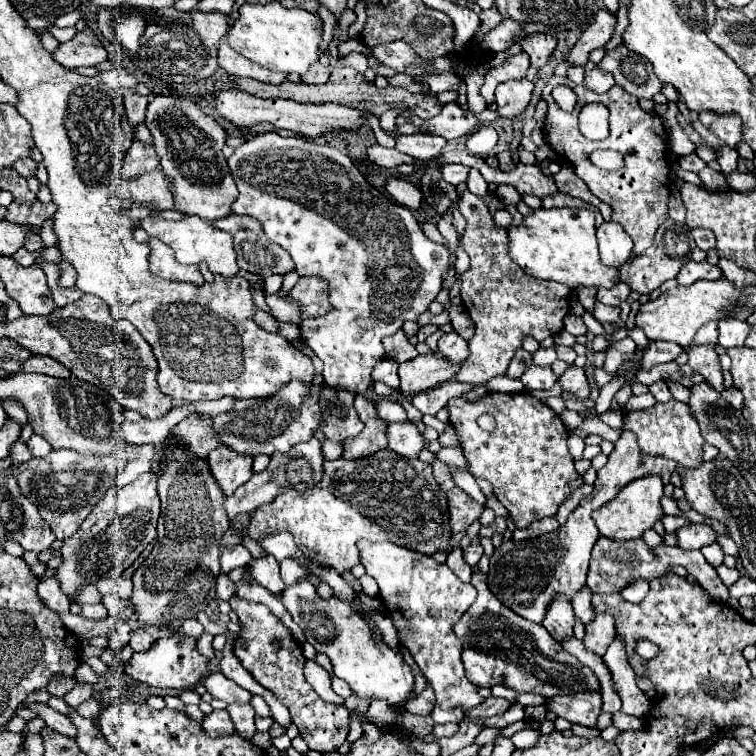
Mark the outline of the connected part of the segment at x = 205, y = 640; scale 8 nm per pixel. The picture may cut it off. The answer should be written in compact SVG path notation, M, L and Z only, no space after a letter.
M203 633L203 635L197 639L197 649L199 649L207 659L215 659L211 641L213 641L213 635L207 635L207 633Z

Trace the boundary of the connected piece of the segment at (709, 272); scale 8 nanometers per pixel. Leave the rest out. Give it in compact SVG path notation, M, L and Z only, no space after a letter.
M689 261L681 267L675 279L679 285L689 287L693 285L693 281L699 281L699 279L721 279L721 269L717 265L709 265L707 261L701 261L701 263Z

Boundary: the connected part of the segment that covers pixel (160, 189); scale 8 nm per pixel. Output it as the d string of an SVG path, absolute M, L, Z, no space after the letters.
M161 169L139 175L135 181L123 181L119 189L121 195L131 195L135 203L157 207L161 211L173 209L173 193Z

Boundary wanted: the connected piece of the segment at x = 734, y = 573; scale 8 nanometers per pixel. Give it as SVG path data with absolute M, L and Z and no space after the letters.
M719 565L717 573L719 573L719 577L721 577L721 581L725 585L733 585L739 579L739 571L737 569L729 569L727 565Z

